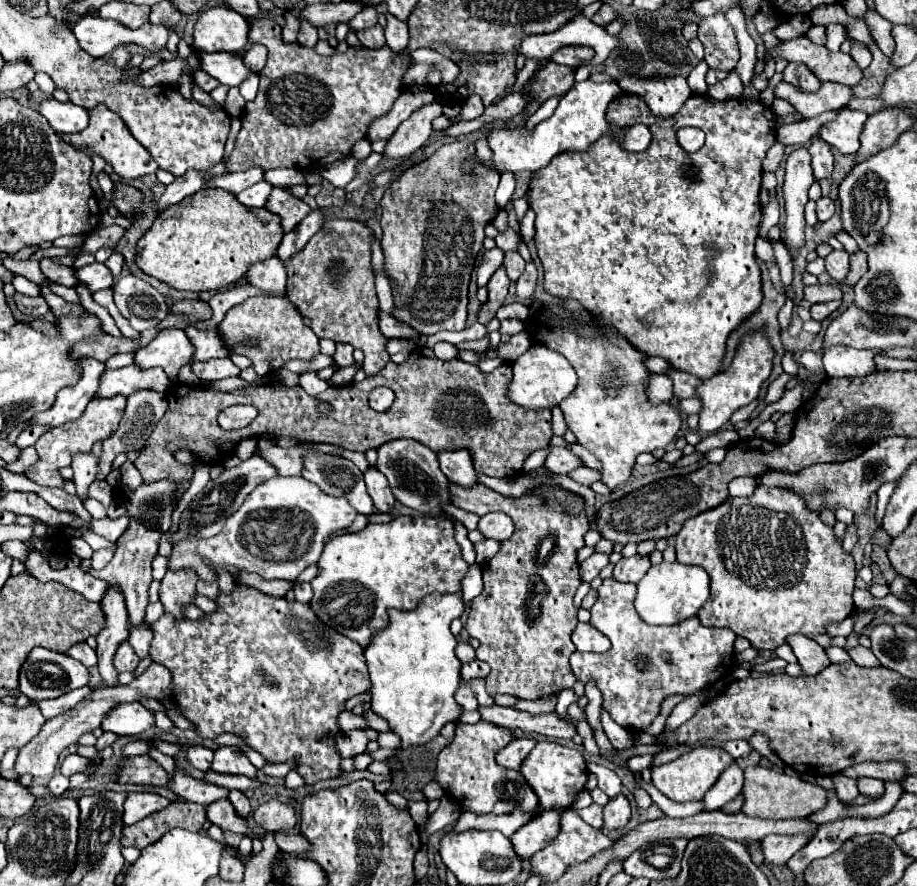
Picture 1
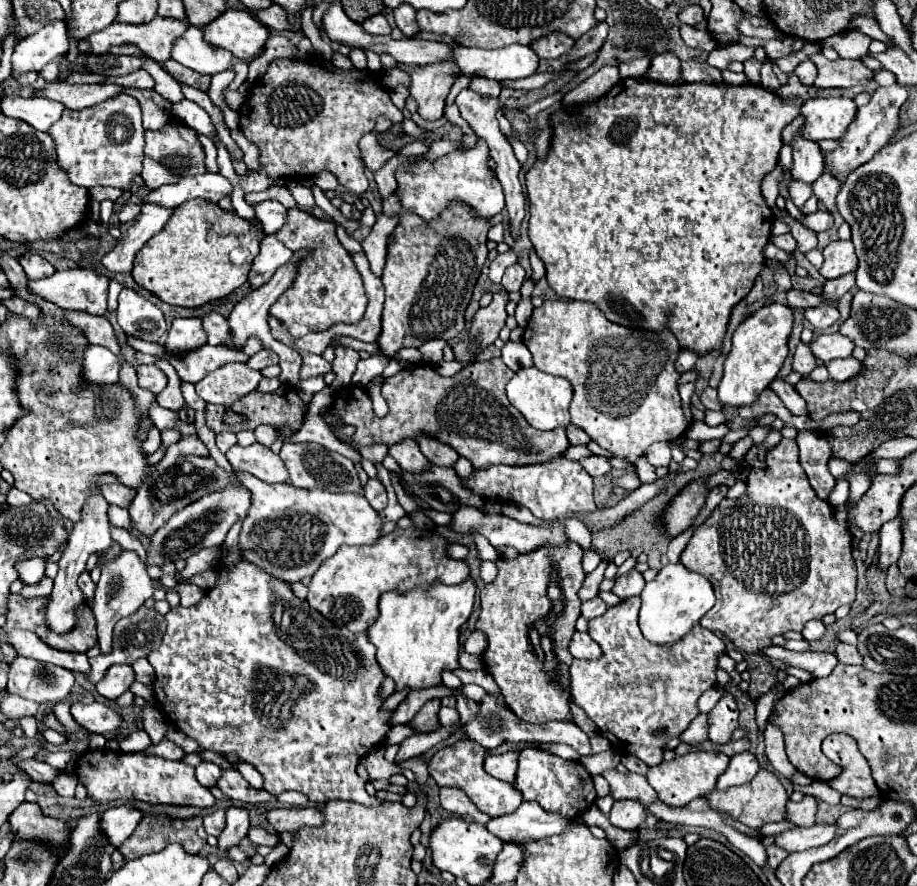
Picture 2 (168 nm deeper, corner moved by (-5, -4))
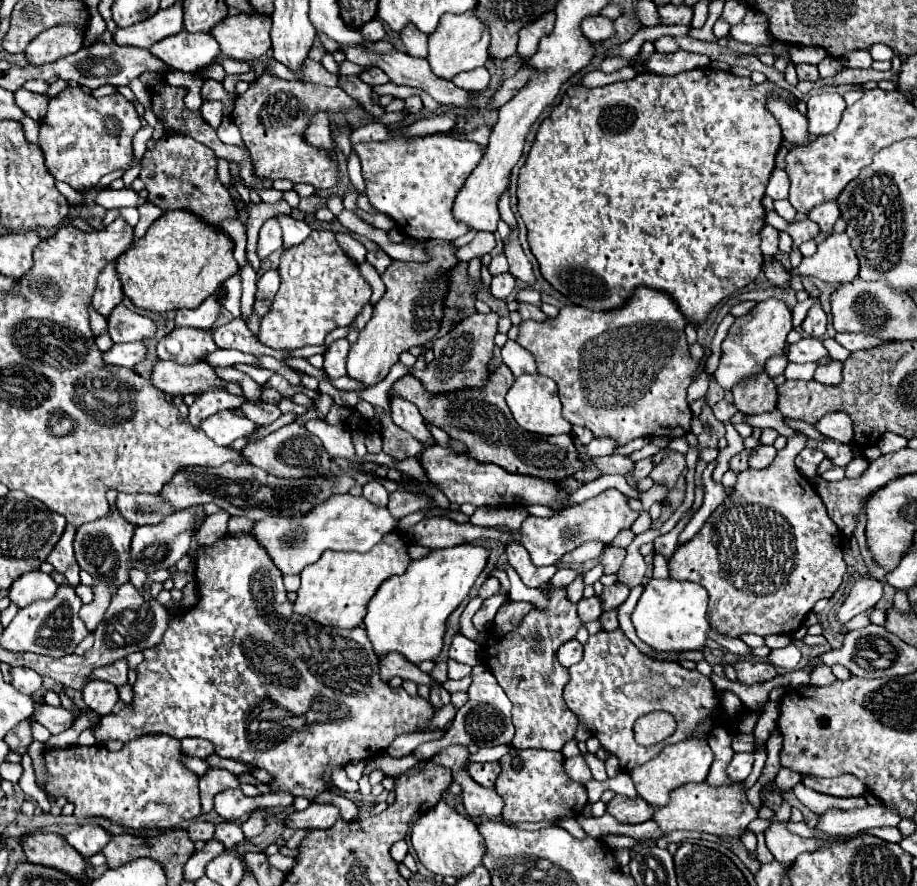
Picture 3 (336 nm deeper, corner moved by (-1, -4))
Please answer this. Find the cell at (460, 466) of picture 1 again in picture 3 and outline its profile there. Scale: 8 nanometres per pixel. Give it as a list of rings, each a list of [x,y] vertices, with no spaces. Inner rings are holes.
[[[392,395],[390,397],[390,411],[392,411],[392,421],[394,425],[402,427],[404,431],[412,433],[414,437],[418,437],[424,445],[432,445],[432,435],[424,425],[422,415],[418,413],[418,407],[414,407],[414,403],[408,403],[406,399]]]

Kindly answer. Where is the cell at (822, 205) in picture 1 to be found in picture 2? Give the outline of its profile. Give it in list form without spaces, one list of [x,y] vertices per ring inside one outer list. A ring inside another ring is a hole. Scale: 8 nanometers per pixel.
[[[814,211],[810,215],[806,215],[804,219],[804,227],[820,233],[832,227],[832,213],[830,211]]]

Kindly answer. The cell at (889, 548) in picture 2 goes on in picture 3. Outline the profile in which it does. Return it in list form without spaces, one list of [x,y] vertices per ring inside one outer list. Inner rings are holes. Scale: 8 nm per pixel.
[[[860,577],[850,589],[844,605],[836,611],[836,619],[840,623],[848,623],[854,615],[872,609],[880,601],[880,597],[882,597],[882,585],[874,579]]]

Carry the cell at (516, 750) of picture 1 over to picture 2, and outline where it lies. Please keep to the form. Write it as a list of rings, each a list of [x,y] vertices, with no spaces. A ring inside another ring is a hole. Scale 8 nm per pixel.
[[[510,751],[510,753],[502,753],[502,755],[488,755],[484,769],[502,781],[514,783],[516,779],[516,767],[518,767],[518,751]]]

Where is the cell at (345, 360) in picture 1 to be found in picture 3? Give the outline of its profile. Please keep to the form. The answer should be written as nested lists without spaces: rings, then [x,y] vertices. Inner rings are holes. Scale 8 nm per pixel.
[[[338,339],[330,345],[330,349],[326,351],[326,361],[324,361],[324,369],[328,373],[328,377],[336,379],[346,375],[346,359],[348,359],[348,349],[350,343],[348,339]]]

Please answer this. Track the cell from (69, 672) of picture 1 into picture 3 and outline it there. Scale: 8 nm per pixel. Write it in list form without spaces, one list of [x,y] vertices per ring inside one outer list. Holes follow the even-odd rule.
[[[10,669],[12,673],[12,687],[16,687],[24,695],[36,695],[42,689],[42,677],[36,675],[36,671],[30,669]]]

